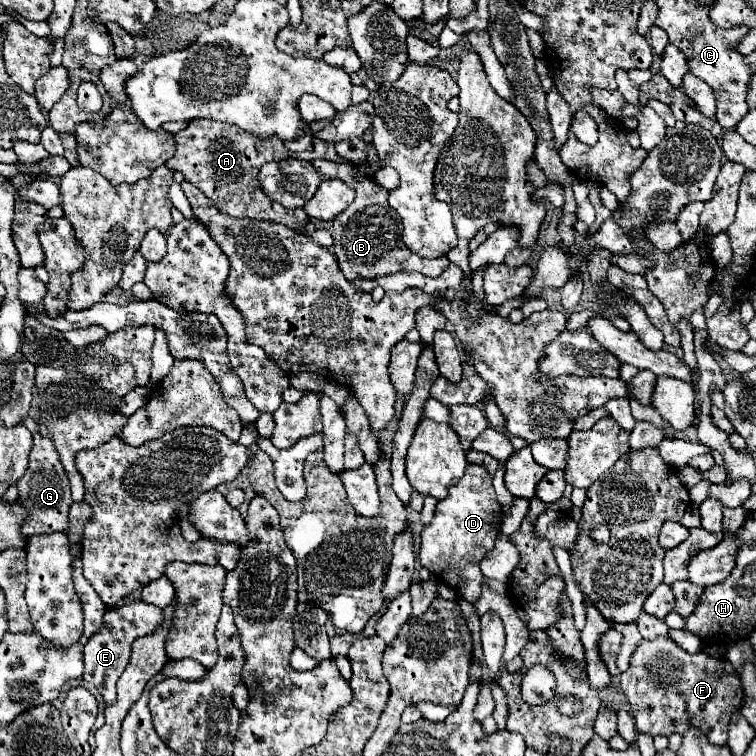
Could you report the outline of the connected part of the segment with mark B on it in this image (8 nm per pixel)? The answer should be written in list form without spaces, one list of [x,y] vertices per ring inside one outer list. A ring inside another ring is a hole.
[[[316,159],[314,169],[320,175],[332,175],[356,191],[356,199],[352,205],[342,211],[340,215],[334,217],[334,257],[340,265],[340,271],[348,281],[354,279],[374,279],[378,275],[390,275],[394,271],[418,271],[428,277],[438,277],[442,271],[450,265],[446,257],[438,259],[422,259],[420,255],[412,253],[404,241],[400,241],[400,217],[392,207],[386,203],[388,201],[388,191],[380,187],[372,177],[362,177],[356,179],[356,165],[348,165],[344,161],[328,161],[328,159]]]

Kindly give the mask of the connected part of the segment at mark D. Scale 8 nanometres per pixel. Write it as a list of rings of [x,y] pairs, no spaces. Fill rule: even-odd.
[[[468,465],[464,477],[456,485],[452,485],[448,497],[444,501],[438,501],[432,523],[422,531],[422,567],[434,573],[436,581],[446,583],[448,587],[458,591],[466,601],[476,601],[482,585],[480,561],[492,549],[496,535],[500,535],[500,523],[502,509],[496,501],[492,475],[482,465]]]

